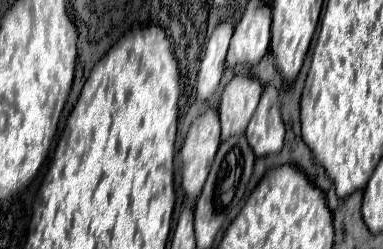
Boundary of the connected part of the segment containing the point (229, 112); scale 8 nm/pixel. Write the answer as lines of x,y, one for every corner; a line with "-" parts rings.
235,74
231,82
225,86
221,102
219,102
219,118
221,118
221,140
229,136
243,134
249,118
253,116
259,96
261,82
253,76

